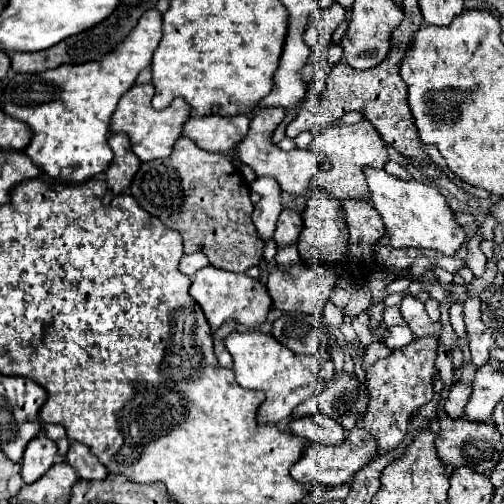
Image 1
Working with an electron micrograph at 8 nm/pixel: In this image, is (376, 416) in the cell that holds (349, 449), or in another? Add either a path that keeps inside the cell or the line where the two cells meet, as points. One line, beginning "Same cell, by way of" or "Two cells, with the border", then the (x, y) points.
Two cells, with the border (362, 423), (364, 425), (364, 428), (366, 428), (366, 430), (369, 430), (370, 434), (374, 436), (375, 443), (377, 443), (379, 455)

